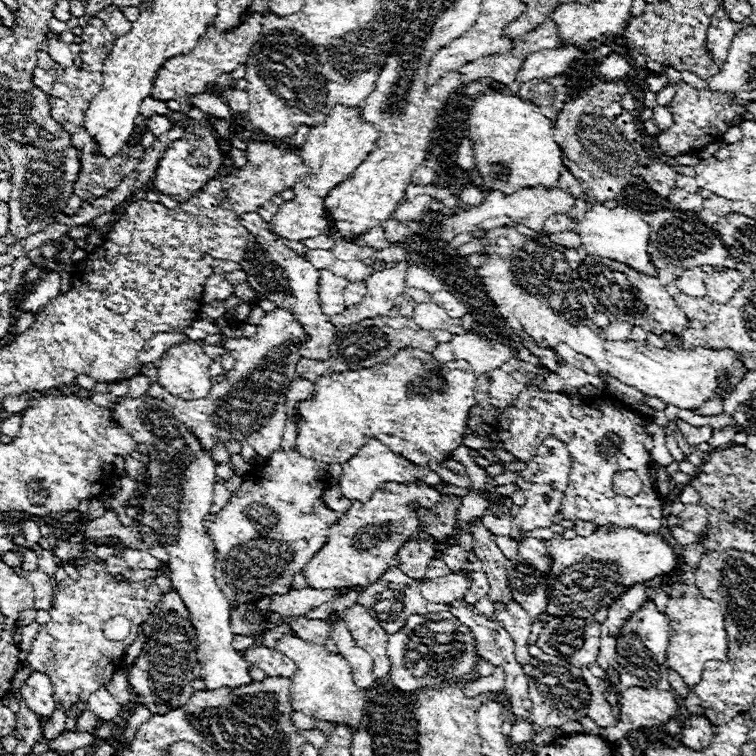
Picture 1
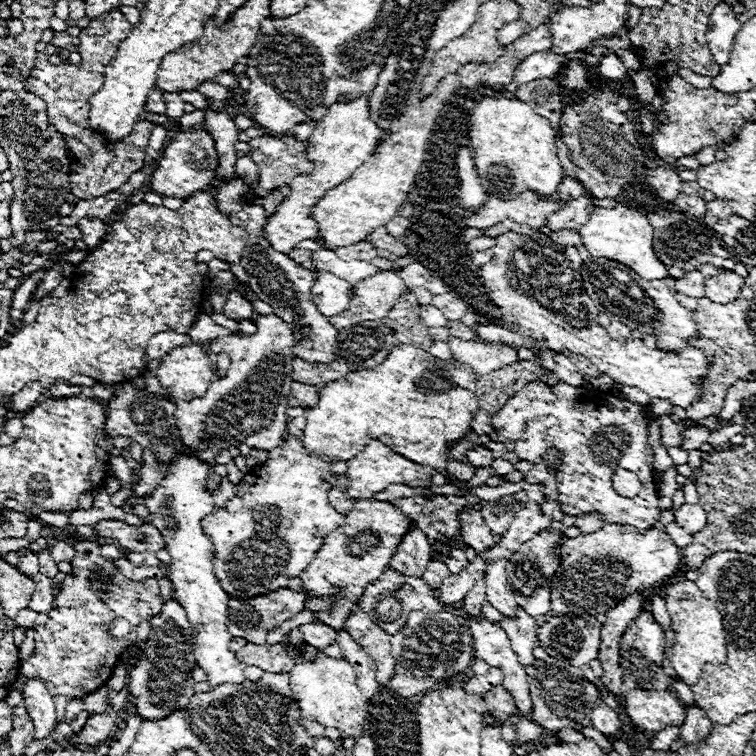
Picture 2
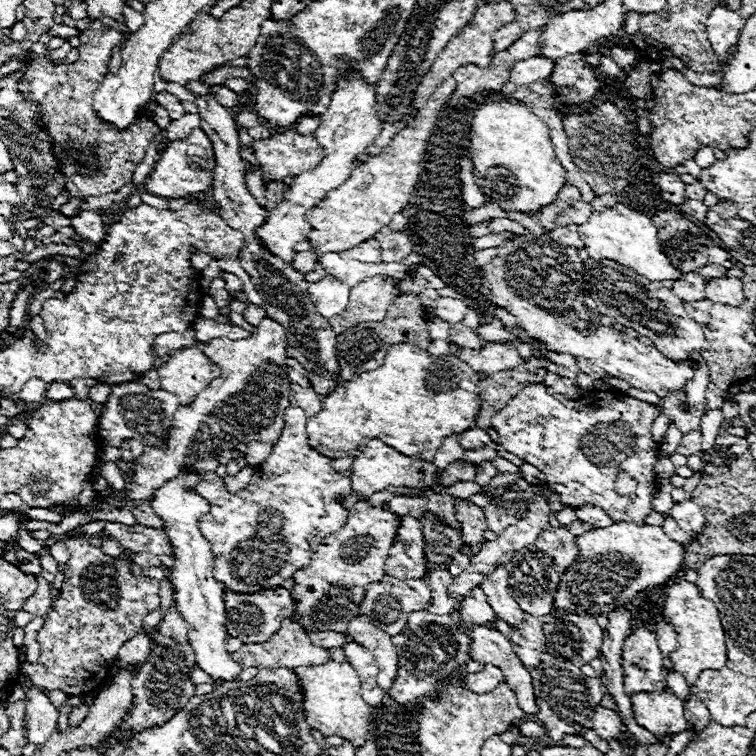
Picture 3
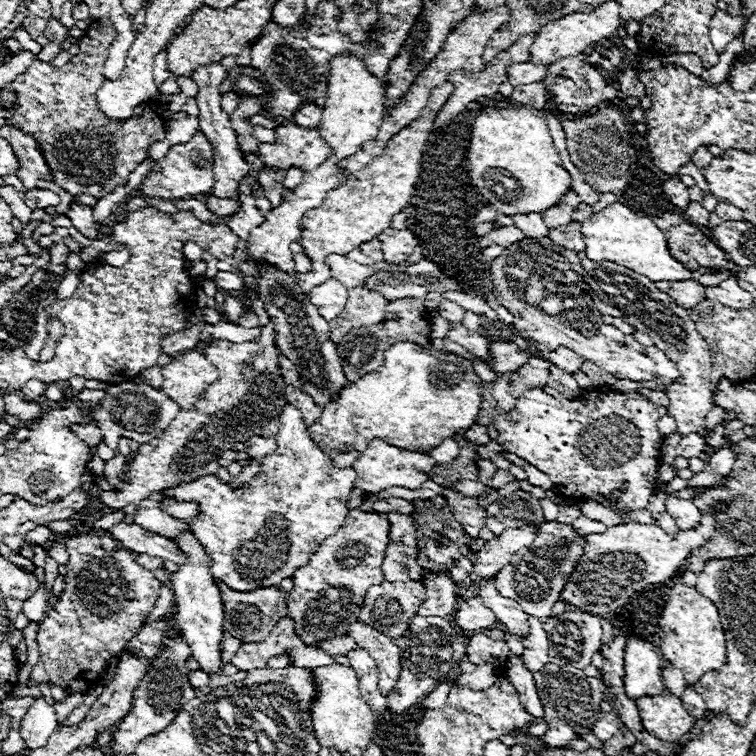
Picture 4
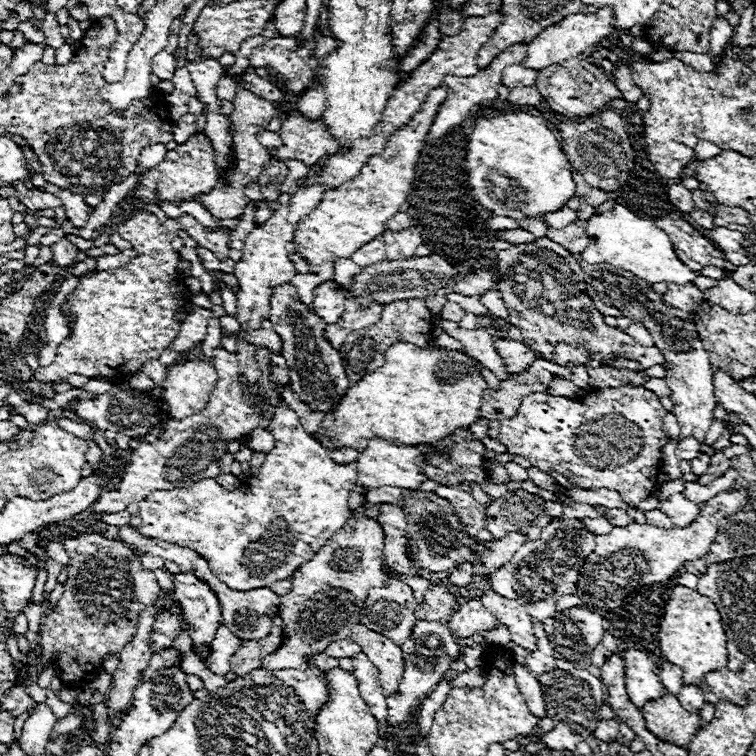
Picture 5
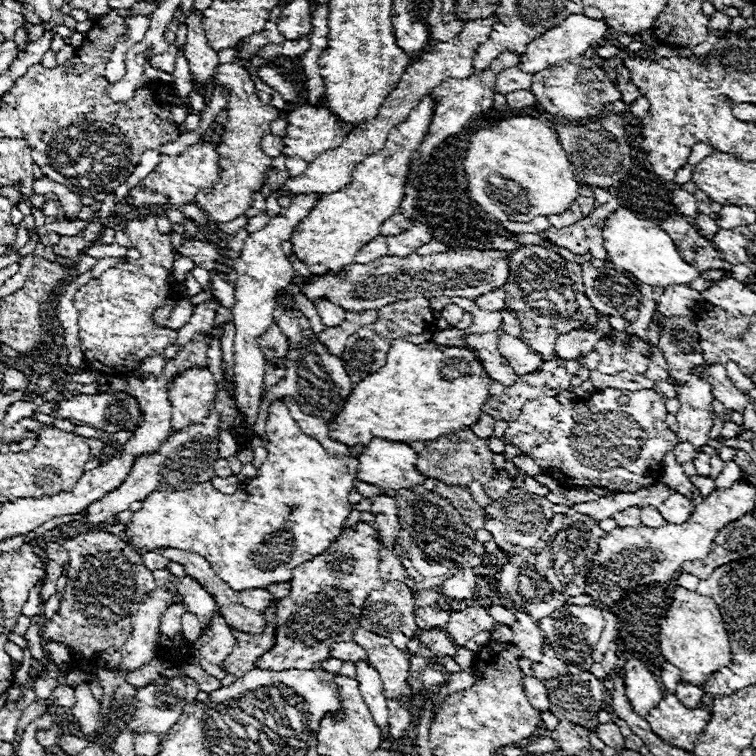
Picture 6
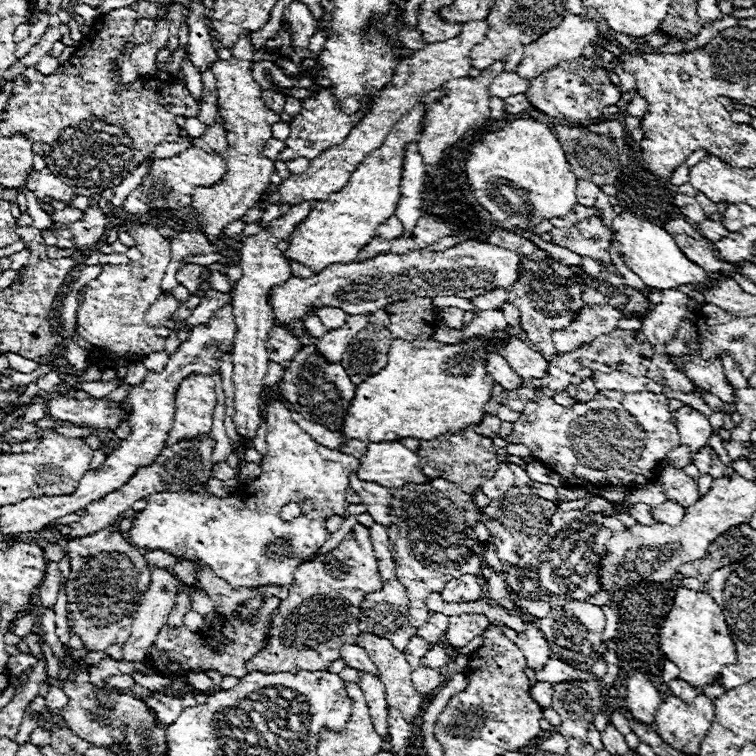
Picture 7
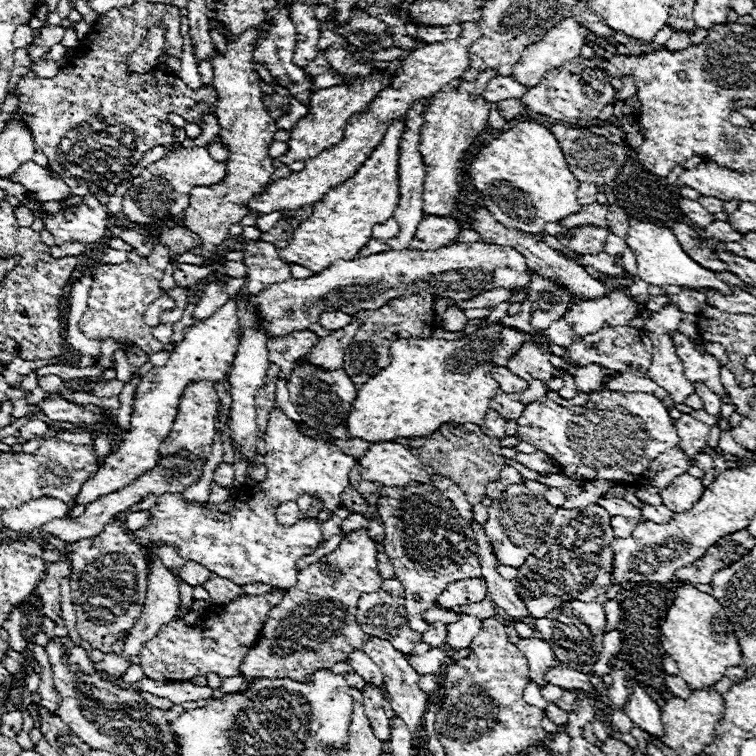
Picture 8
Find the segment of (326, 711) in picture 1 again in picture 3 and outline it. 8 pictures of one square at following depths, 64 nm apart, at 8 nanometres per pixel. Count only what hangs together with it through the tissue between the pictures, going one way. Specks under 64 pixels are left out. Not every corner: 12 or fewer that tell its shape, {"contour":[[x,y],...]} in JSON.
{"contour":[[348,662],[296,668],[306,722],[360,748],[370,706]]}

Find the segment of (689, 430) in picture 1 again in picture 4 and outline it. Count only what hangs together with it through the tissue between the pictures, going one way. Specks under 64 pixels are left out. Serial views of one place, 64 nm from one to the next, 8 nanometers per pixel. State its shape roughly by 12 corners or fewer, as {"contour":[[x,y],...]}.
{"contour":[[682,436],[676,452],[694,458],[704,452],[702,436]]}

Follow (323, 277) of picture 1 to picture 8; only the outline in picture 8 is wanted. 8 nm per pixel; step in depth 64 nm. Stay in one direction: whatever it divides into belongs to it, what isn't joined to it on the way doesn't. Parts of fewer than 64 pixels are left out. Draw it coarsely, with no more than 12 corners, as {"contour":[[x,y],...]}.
{"contour":[[324,312],[320,326],[340,330],[352,322],[344,312]]}

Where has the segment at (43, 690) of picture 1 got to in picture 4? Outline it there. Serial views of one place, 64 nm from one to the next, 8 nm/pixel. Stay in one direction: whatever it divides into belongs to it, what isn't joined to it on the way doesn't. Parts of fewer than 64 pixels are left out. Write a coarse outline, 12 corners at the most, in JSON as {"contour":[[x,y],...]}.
{"contour":[[44,698],[28,708],[20,736],[26,748],[46,746],[58,728],[54,708]]}

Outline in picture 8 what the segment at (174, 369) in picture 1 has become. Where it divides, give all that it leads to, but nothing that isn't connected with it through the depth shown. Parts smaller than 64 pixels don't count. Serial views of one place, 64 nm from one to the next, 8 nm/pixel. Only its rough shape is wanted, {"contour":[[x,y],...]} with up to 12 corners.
{"contour":[[212,382],[182,394],[178,416],[158,456],[180,450],[206,460],[216,436]]}

